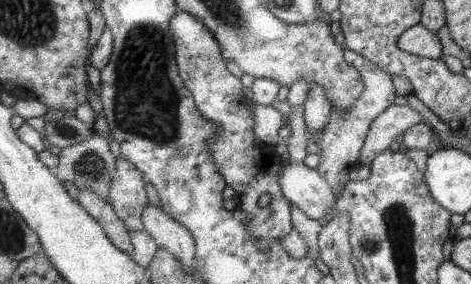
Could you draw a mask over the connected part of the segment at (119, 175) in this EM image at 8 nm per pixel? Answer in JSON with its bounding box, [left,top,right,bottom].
[108,156,148,231]

